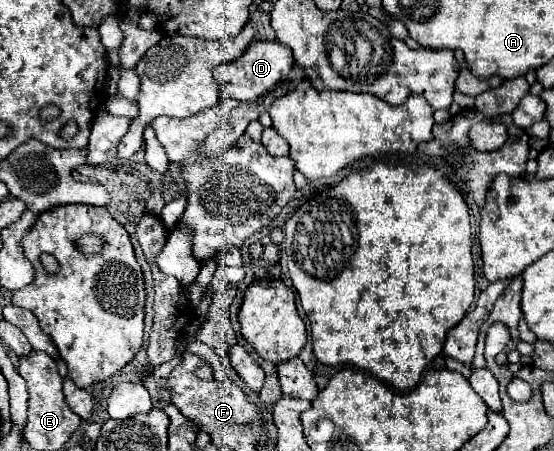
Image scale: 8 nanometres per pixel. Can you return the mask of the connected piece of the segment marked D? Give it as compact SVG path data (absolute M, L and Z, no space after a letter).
M252 42L244 56L240 56L238 60L218 66L214 70L216 82L222 88L224 94L228 94L230 98L238 100L238 102L254 102L256 98L260 98L262 94L266 94L268 90L272 90L292 68L294 58L290 48L278 44L278 42Z

